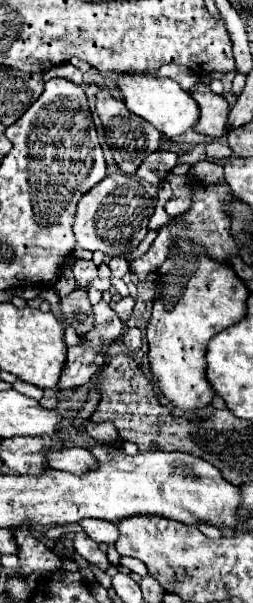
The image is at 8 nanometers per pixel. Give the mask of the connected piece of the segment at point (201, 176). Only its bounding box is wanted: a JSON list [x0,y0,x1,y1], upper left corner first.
[189,160,223,184]

